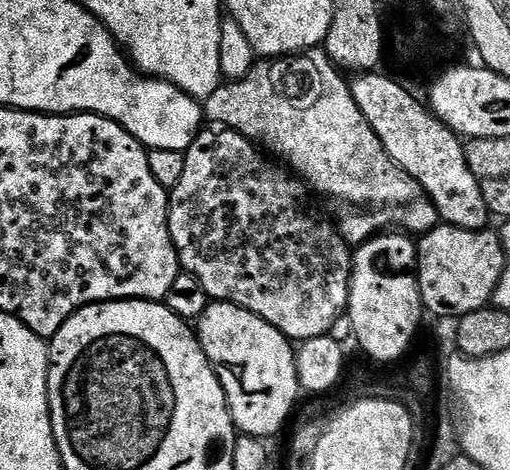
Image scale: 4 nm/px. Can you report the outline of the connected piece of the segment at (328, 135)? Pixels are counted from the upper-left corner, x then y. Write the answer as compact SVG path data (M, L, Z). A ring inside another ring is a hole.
M322 49L262 61L242 79L223 82L216 93L205 99L204 115L209 122L210 119L214 122L211 124L227 131L238 131L251 143L265 148L271 156L279 155L274 157L303 180L315 196L323 195L330 202L338 232L347 243L367 243L369 239L390 228L414 237L425 235L433 227L439 226L436 205L430 200L420 181L404 173L404 169L400 169L396 161L388 157L380 137L376 137L372 125L368 125L364 113L360 113L356 101L350 96L349 82L342 78L343 72L331 63Z

